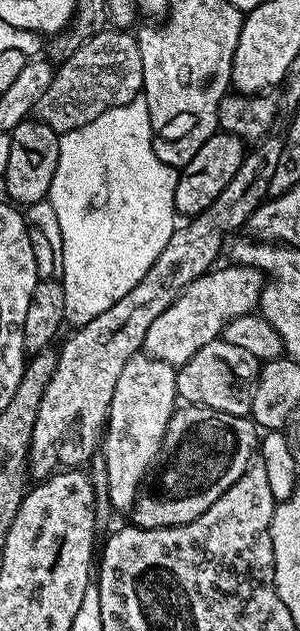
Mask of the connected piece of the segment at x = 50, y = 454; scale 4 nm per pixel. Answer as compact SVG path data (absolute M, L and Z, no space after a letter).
M275 136L255 143L245 153L238 172L234 172L234 180L230 180L230 184L226 184L226 188L218 192L218 200L214 200L214 204L210 204L210 208L206 208L201 214L185 221L188 222L185 226L184 223L177 225L166 248L162 248L162 256L154 260L144 279L137 286L132 286L126 296L117 298L114 308L106 308L106 312L102 312L102 316L94 316L90 324L73 329L72 335L65 340L64 347L59 347L58 364L54 368L54 376L50 376L50 384L46 384L46 392L42 392L42 404L38 404L38 416L34 420L34 432L28 449L28 468L35 477L37 474L37 479L43 480L49 474L65 468L79 467L97 453L106 429L106 408L114 396L114 384L118 384L118 376L122 376L122 368L126 368L126 360L141 353L146 340L146 328L150 328L150 324L154 324L154 320L162 316L162 312L166 312L166 308L170 308L174 300L178 300L181 292L195 278L201 278L217 265L216 257L220 254L224 234L235 235L239 226L247 227L250 216L268 198L270 180L274 177L278 156L282 156L283 147L283 141Z

